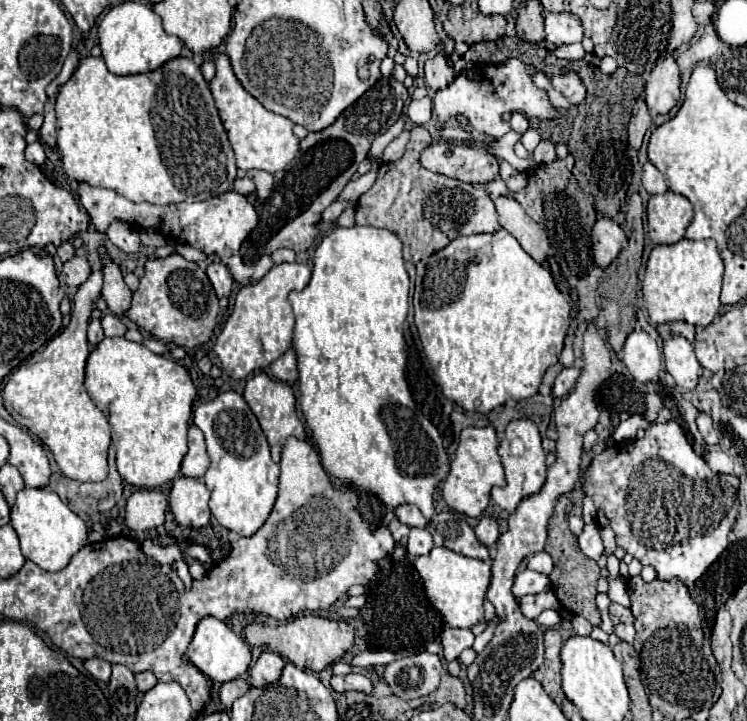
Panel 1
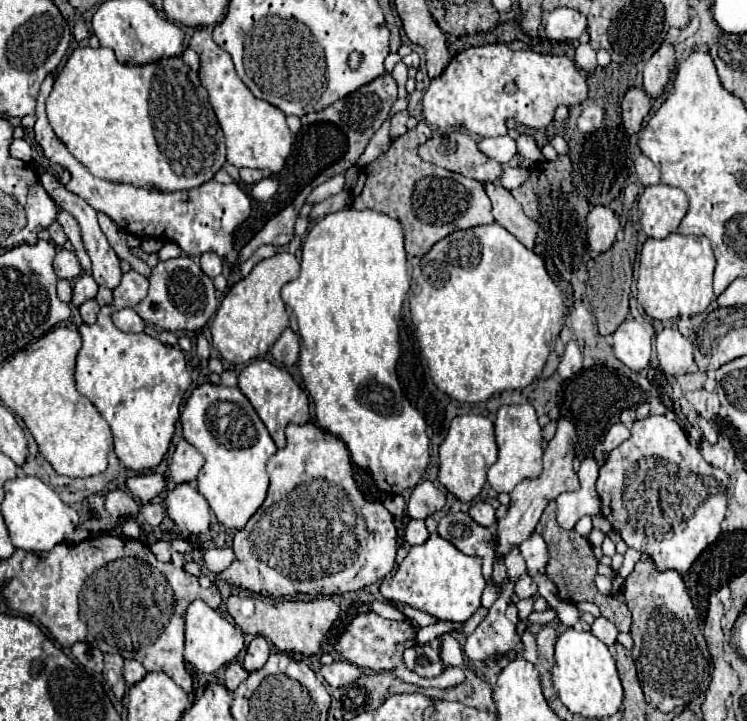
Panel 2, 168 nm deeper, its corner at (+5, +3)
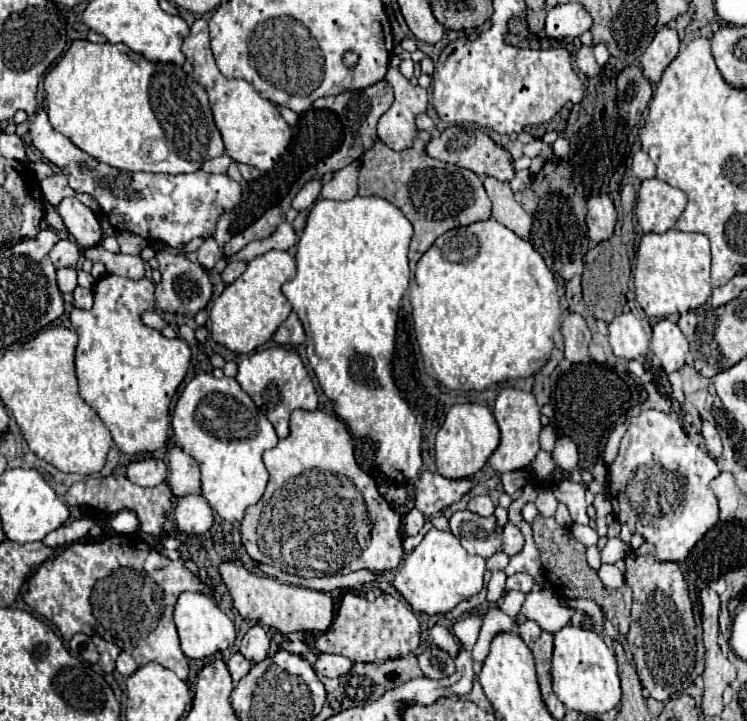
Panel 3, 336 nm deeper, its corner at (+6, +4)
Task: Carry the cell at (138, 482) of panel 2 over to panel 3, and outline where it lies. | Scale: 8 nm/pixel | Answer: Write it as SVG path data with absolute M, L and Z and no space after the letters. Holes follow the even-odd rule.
M144 459L130 463L128 479L140 487L156 487L166 479L166 465L160 459Z

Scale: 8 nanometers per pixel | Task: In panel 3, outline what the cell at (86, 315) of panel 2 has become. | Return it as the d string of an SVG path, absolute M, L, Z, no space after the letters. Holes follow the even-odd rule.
M76 287L74 289L74 307L76 309L92 309L92 301L94 301L94 295L92 291L88 289L82 289L82 287Z

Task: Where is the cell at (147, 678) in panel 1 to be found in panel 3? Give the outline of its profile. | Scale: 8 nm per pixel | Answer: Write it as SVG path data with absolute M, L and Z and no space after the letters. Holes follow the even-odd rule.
M120 653L118 655L118 659L116 659L116 671L120 673L120 675L124 675L124 677L130 677L134 671L138 669L138 665L136 665L136 661L132 659L132 655L128 655L128 653Z

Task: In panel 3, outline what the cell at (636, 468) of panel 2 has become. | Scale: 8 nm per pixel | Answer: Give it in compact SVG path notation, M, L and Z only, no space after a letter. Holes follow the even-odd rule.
M642 411L638 417L630 421L628 431L622 437L618 455L614 463L608 465L608 483L606 483L606 499L614 507L614 517L618 523L626 523L630 533L638 533L644 541L656 547L658 561L674 561L680 563L688 557L692 547L718 523L718 499L710 489L712 479L720 475L716 461L694 445L684 433L680 421L662 411Z

